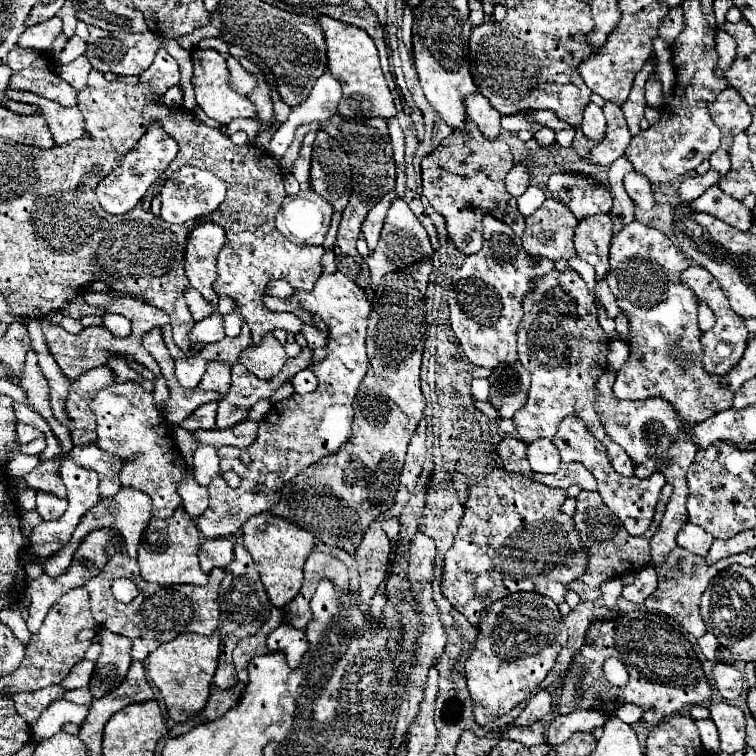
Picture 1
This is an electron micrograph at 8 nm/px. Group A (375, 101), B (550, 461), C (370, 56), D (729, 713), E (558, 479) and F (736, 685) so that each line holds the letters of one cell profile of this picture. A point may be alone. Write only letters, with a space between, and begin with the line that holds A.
A C
B
D
E
F

